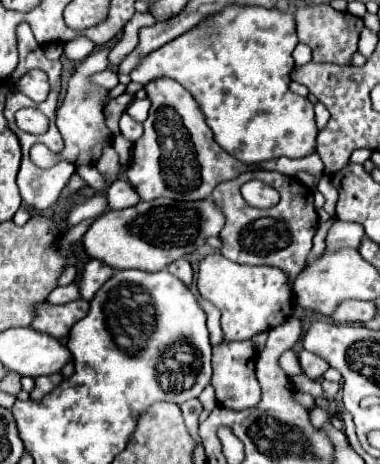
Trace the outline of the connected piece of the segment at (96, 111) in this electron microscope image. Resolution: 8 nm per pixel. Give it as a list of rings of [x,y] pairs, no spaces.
[[[97,48],[89,58],[85,58],[79,68],[73,72],[71,80],[69,80],[69,88],[65,94],[65,100],[57,112],[57,128],[63,134],[63,140],[67,144],[67,148],[63,148],[60,154],[54,154],[44,145],[34,145],[30,150],[31,160],[39,167],[48,168],[57,164],[61,160],[71,162],[73,166],[93,166],[101,154],[103,148],[111,146],[111,132],[105,126],[105,118],[103,118],[103,106],[105,100],[109,96],[109,92],[97,84],[93,84],[89,78],[101,70],[107,68],[107,54],[109,48]]]

